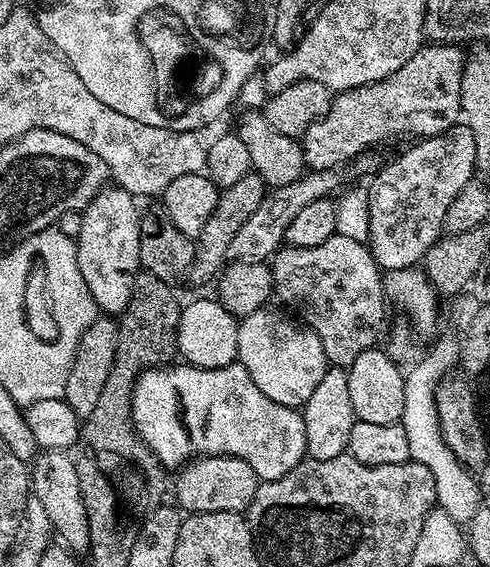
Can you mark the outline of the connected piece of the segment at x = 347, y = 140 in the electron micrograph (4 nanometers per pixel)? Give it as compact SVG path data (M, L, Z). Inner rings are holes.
M423 44L420 49L392 76L364 84L360 88L344 90L333 95L330 110L316 124L308 128L300 141L306 151L306 164L310 170L337 170L353 163L354 159L370 152L373 146L394 142L397 138L418 140L443 134L448 128L459 125L462 117L460 86L466 67L466 54L458 44Z

